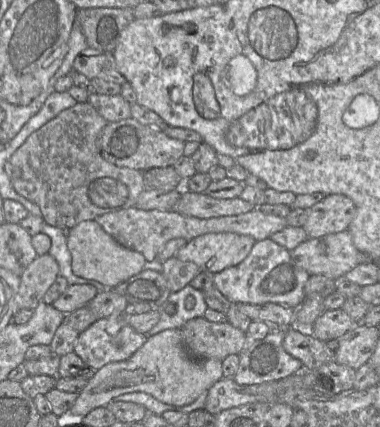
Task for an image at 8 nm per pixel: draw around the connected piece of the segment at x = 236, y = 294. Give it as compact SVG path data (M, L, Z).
M270 238L256 241L248 256L238 265L214 274L216 288L234 303L276 303L298 309L305 299L304 287L310 275L298 267L291 252Z

